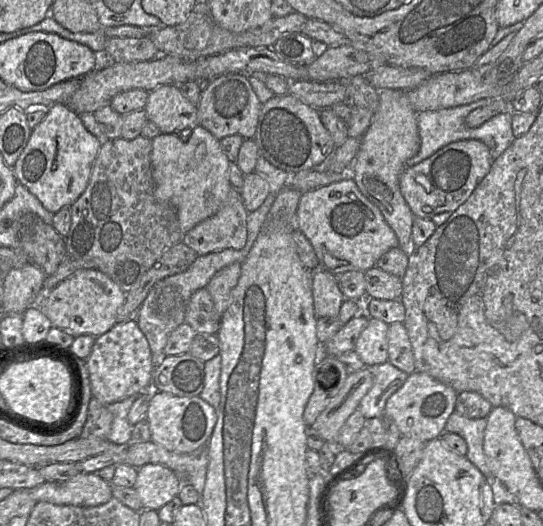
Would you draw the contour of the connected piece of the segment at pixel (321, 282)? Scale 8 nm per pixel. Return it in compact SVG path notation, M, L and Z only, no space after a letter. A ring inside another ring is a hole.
M315 270L312 273L312 292L317 319L338 319L345 297L339 288L337 276L325 270Z

